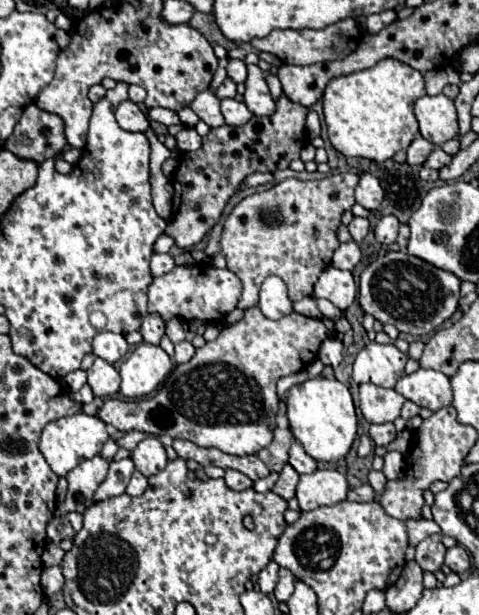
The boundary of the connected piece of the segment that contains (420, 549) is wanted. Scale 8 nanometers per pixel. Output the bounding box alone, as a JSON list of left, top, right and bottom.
[416,534,446,572]

